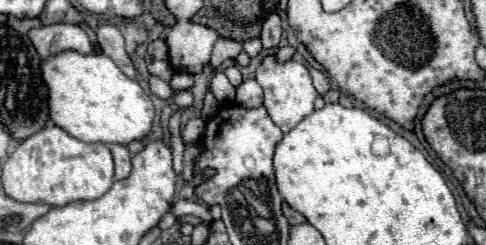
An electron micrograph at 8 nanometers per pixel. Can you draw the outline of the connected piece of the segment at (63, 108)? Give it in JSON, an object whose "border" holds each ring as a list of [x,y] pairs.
{"border":[[[63,50],[43,60],[41,74],[49,90],[49,118],[73,138],[83,142],[127,144],[151,132],[155,110],[149,96],[109,56],[101,52],[79,54],[75,50]]]}

